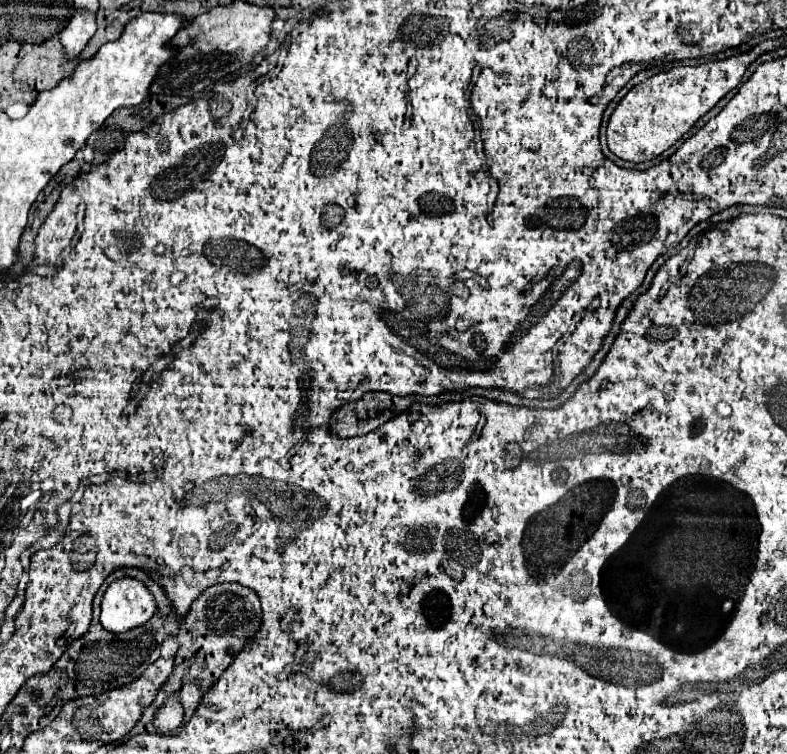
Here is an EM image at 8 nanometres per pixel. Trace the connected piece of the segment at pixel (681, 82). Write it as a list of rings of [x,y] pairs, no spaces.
[[[754,50],[698,66],[676,66],[640,82],[618,102],[610,116],[606,132],[610,152],[628,162],[656,158],[682,138],[720,98],[738,86],[750,62],[754,62]]]

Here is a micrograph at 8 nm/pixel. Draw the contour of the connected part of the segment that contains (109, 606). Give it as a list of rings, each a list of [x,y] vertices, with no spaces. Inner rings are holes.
[[[138,578],[114,580],[102,598],[100,622],[110,632],[126,632],[142,626],[156,612],[156,600],[152,592]]]

